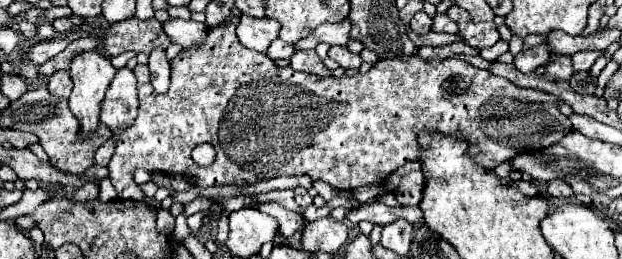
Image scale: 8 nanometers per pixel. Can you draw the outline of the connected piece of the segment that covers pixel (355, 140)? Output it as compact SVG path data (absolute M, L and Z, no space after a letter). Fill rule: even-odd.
M227 17L221 25L211 27L207 31L207 37L201 45L191 47L191 49L183 49L173 61L171 61L171 85L167 93L155 93L151 81L149 81L149 69L147 65L137 65L133 69L135 77L137 77L137 97L139 97L139 113L137 119L133 121L131 127L119 131L115 135L117 145L115 145L115 153L111 157L109 163L109 179L113 183L113 187L117 189L119 198L123 200L144 201L145 195L141 191L140 186L133 181L133 173L135 169L145 169L149 173L161 171L167 175L193 175L197 179L199 187L211 187L211 185L253 185L257 181L263 179L273 179L279 175L299 175L305 173L311 179L321 179L325 183L329 183L335 189L343 189L343 191L351 191L357 189L361 185L379 185L383 183L397 167L405 165L407 161L415 161L419 155L419 145L417 145L417 133L423 129L435 129L441 131L443 135L453 135L461 141L467 141L471 145L471 153L479 159L479 163L483 167L497 167L505 161L511 161L517 155L523 153L533 153L533 151L541 151L547 149L547 145L555 145L555 141L563 139L563 133L571 133L573 125L571 121L561 113L559 109L559 101L555 95L537 91L537 89L523 89L513 85L511 81L503 79L503 77L495 77L493 73L487 73L485 69L477 69L473 65L469 65L467 61L461 59L443 59L443 61L423 61L417 55L409 55L409 57L393 57L393 59L383 59L377 61L367 73L357 73L353 77L317 77L317 75L309 75L309 73L299 73L293 71L291 67L277 67L265 53L255 53L247 47L243 47L235 35L235 27L239 25L239 17ZM199 143L211 143L217 151L217 159L213 161L213 165L209 167L199 167L193 159L191 159L191 151L199 145Z

